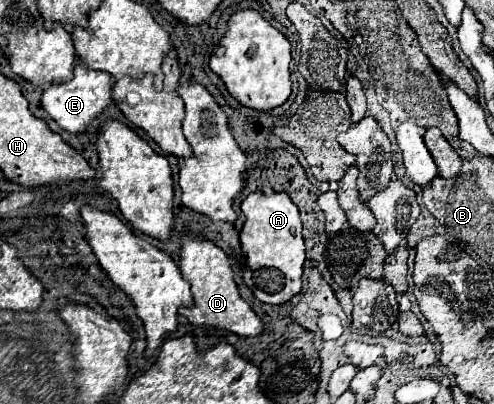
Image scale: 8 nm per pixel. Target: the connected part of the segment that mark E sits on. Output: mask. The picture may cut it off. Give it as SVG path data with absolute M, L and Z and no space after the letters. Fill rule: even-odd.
M79 59L75 63L71 81L45 85L43 95L41 95L41 105L59 123L59 127L63 127L69 133L81 133L81 131L85 131L85 127L89 125L91 119L95 119L109 105L113 105L113 99L111 99L113 81L115 79L111 75L105 75L105 71L93 71L93 69L85 67L85 63L81 63L81 59Z

